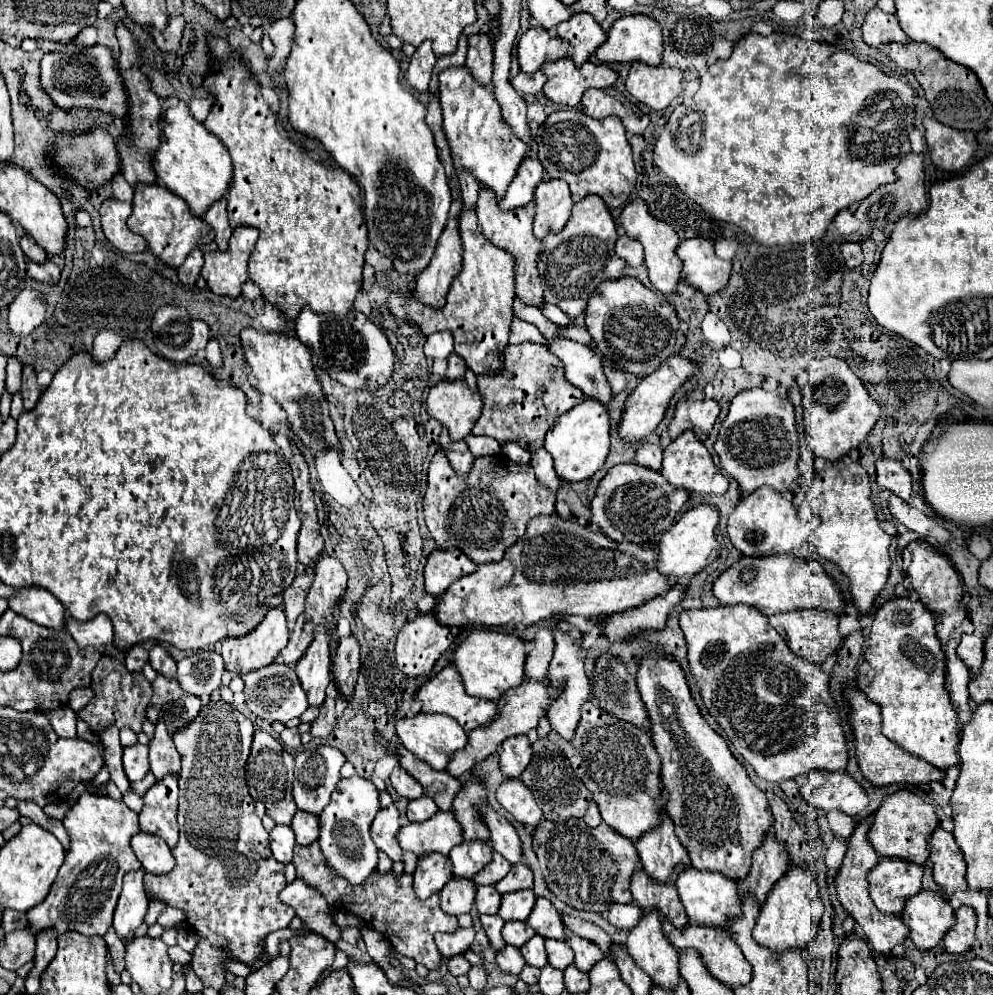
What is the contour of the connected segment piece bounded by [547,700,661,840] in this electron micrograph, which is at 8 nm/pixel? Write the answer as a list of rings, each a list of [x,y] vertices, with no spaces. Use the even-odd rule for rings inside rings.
[[[587,700],[581,708],[575,736],[569,742],[559,734],[553,734],[553,730],[547,738],[563,750],[581,782],[591,790],[605,824],[629,840],[637,840],[651,826],[659,824],[661,760],[657,758],[651,736],[645,730],[617,720]]]

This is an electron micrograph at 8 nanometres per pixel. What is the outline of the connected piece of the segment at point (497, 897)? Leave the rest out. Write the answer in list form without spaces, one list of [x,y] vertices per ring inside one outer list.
[[[477,886],[475,906],[479,914],[497,914],[499,902],[501,902],[501,894],[495,890],[495,886]]]

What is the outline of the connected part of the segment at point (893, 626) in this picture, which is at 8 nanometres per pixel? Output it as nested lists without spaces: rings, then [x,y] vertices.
[[[915,596],[893,598],[875,612],[869,648],[865,652],[865,660],[857,668],[857,684],[869,700],[879,704],[883,714],[883,734],[889,740],[893,740],[905,752],[911,752],[913,756],[919,756],[945,772],[953,766],[961,768],[961,758],[957,754],[961,720],[959,710],[953,706],[949,690],[945,688],[945,652],[935,634],[933,614]]]

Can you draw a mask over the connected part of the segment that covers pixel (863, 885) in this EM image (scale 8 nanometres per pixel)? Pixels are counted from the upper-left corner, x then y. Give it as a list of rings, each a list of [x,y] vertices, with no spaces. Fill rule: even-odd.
[[[859,822],[855,826],[855,832],[853,836],[849,838],[849,844],[847,844],[847,854],[843,858],[843,866],[837,874],[837,898],[839,902],[843,904],[843,908],[855,918],[855,922],[863,928],[863,934],[865,934],[865,940],[871,944],[873,952],[881,954],[881,956],[887,956],[889,960],[893,960],[893,948],[897,944],[905,944],[907,936],[909,936],[909,928],[897,920],[895,916],[885,916],[881,914],[871,896],[869,896],[869,870],[873,870],[873,866],[877,866],[879,862],[879,856],[877,852],[873,850],[873,846],[869,846],[869,840],[867,840],[867,830],[869,830],[869,824],[867,822]]]

